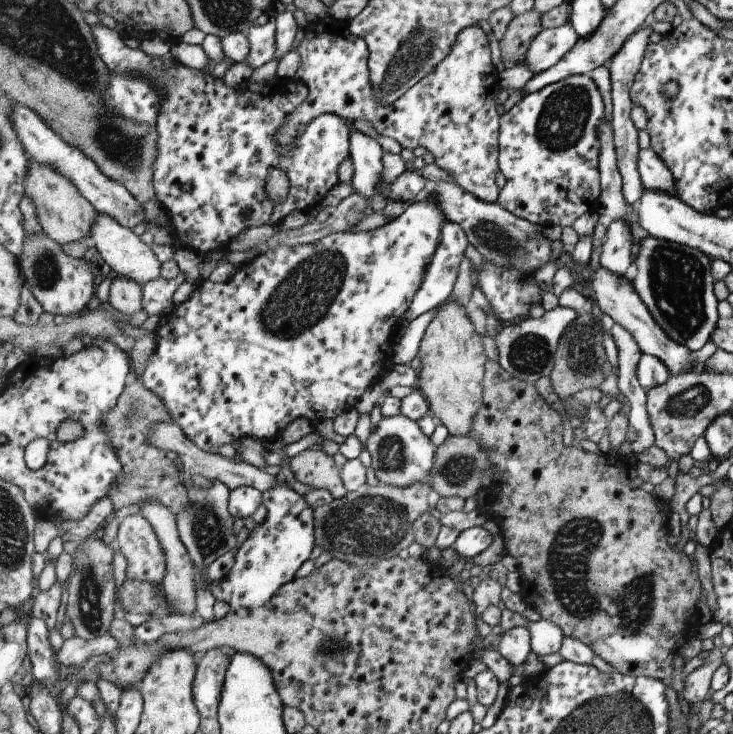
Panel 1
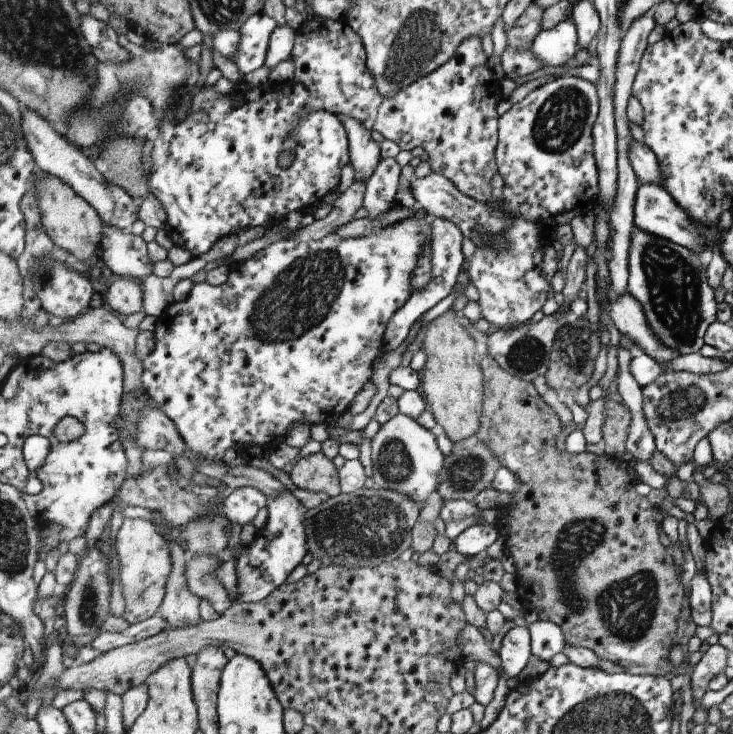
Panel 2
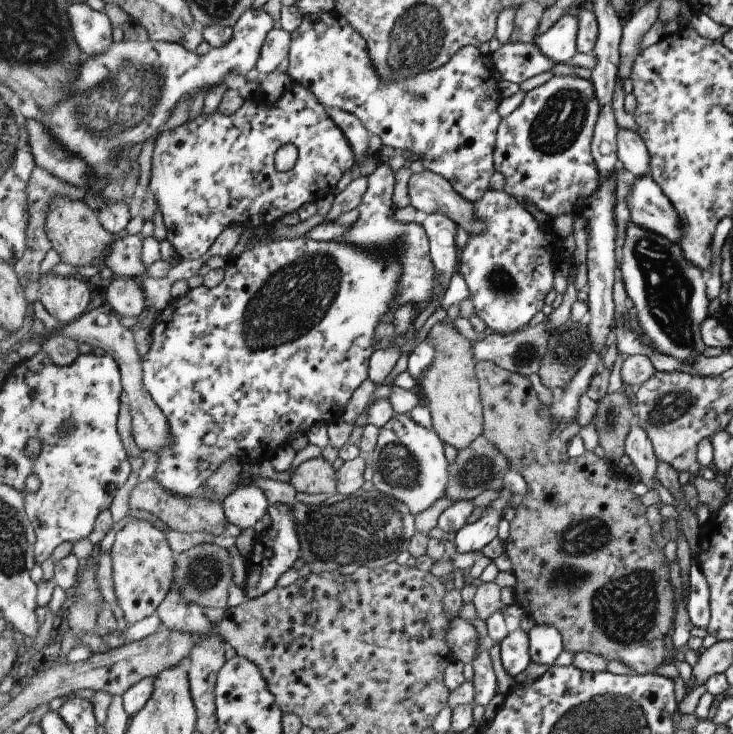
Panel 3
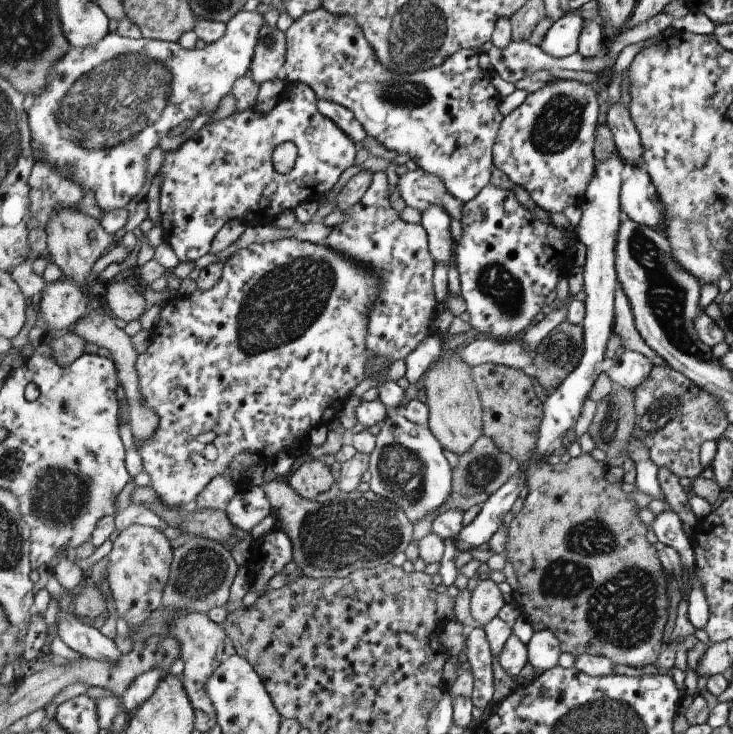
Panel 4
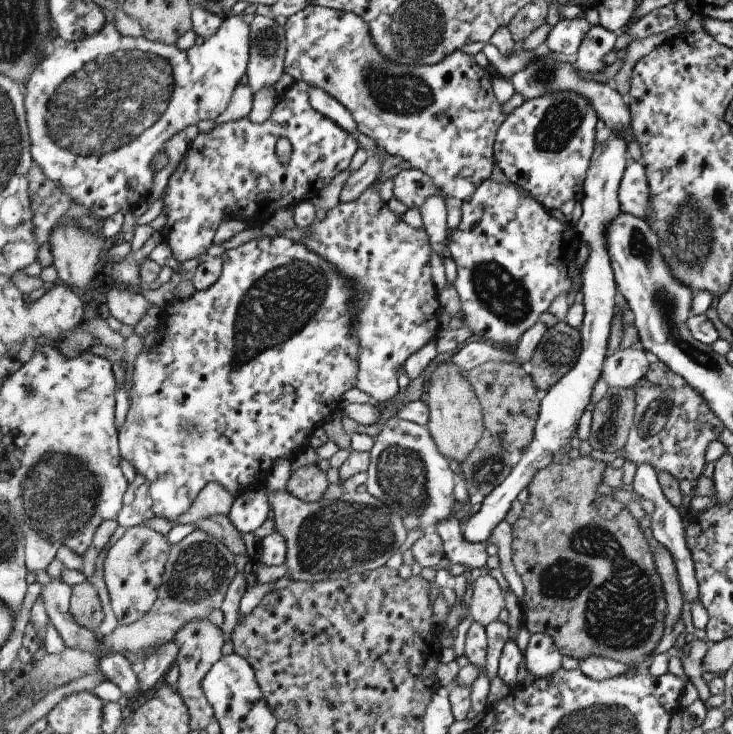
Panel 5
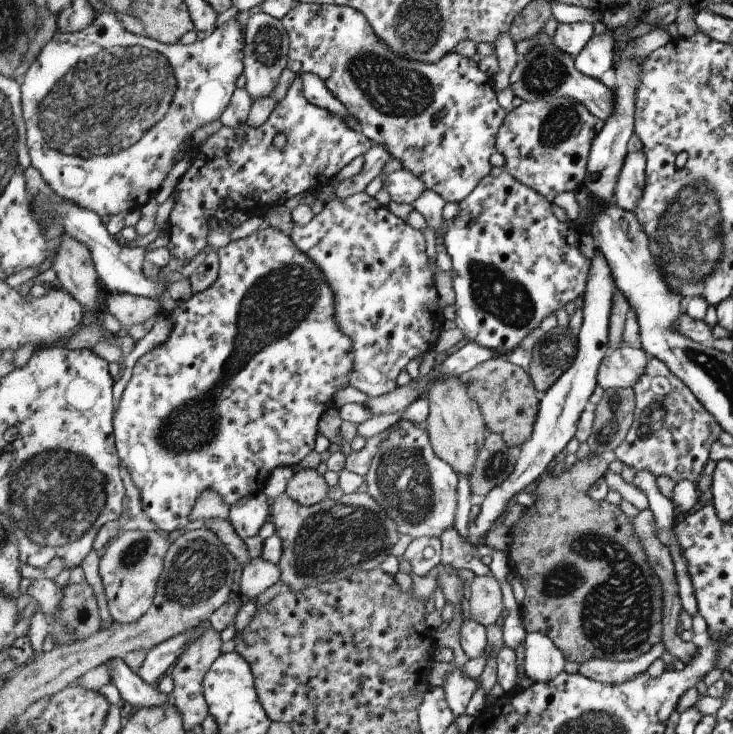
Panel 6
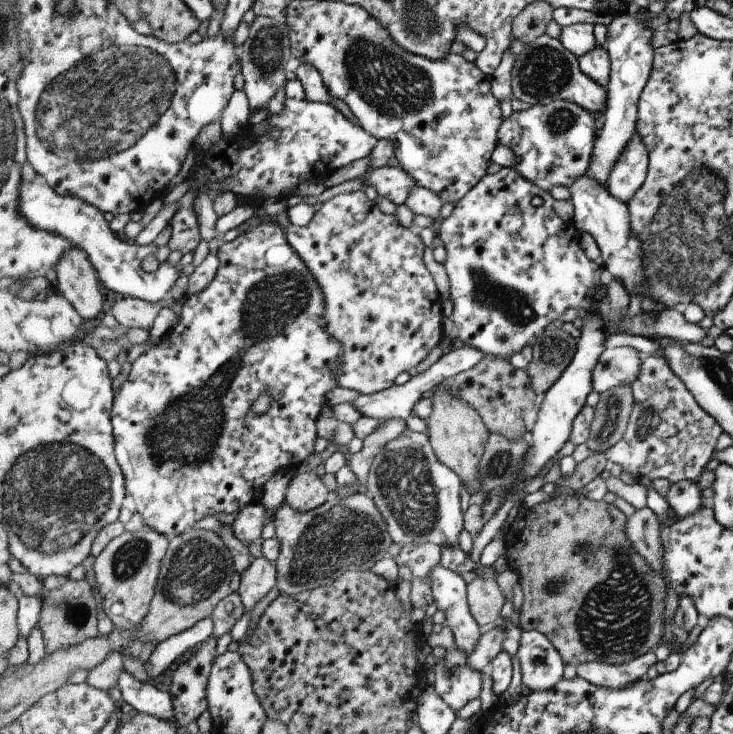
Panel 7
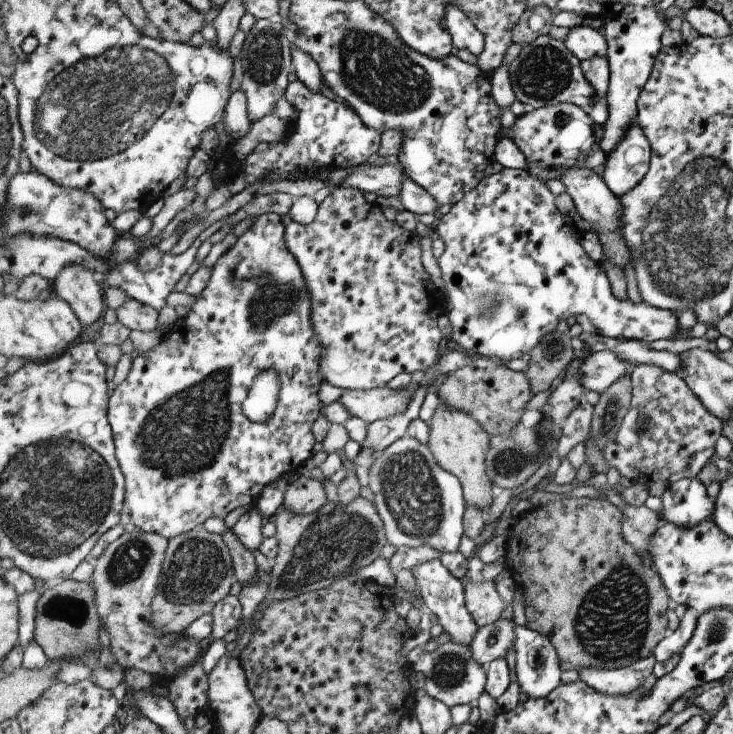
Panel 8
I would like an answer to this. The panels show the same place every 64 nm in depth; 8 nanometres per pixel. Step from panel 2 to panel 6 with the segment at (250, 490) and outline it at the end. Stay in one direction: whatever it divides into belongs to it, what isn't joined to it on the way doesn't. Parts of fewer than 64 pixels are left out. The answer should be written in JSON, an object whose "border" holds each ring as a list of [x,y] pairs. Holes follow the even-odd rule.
{"border":[[[265,492],[240,500],[230,508],[230,521],[237,534],[247,540],[255,534],[272,516],[271,500]]]}

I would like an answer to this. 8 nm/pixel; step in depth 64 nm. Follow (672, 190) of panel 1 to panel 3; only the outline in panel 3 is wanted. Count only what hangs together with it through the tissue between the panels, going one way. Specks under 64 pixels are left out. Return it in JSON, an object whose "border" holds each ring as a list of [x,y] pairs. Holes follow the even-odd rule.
{"border":[[[619,128],[617,141],[619,161],[627,171],[636,177],[643,177],[650,171],[651,156],[639,132]]]}

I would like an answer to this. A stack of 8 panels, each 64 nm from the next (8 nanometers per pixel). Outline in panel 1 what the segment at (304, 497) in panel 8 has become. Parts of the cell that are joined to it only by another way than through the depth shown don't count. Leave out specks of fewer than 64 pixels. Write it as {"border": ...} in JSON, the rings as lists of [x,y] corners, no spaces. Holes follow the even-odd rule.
{"border":[[[321,448],[304,450],[289,460],[287,467],[291,469],[296,480],[313,488],[325,489],[335,499],[345,498],[349,494],[342,479],[342,469]]]}

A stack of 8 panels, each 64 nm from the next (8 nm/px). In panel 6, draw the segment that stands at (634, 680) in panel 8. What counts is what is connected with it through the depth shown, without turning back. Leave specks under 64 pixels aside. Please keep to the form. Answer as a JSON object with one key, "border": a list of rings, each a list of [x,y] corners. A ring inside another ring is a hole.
{"border":[[[661,642],[656,644],[646,655],[634,661],[615,662],[615,660],[593,658],[581,663],[579,671],[583,673],[583,676],[602,683],[627,682],[627,680],[647,672],[649,666],[655,660],[659,660],[665,650],[667,650],[667,646],[665,646],[665,642]]]}

